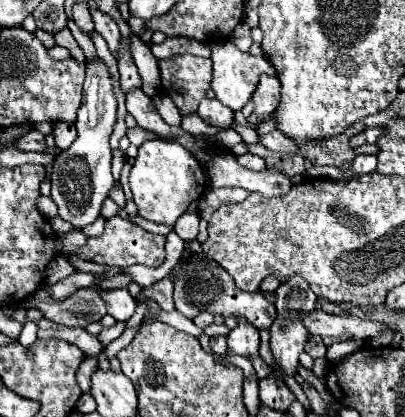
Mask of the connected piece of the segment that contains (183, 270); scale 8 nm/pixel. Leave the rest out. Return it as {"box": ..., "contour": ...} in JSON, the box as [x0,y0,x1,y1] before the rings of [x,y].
{"box":[173,253,277,329],"contour":[[[191,253],[191,257],[181,265],[177,265],[175,269],[177,269],[177,277],[173,279],[175,309],[189,319],[193,319],[201,311],[209,311],[213,315],[233,315],[233,317],[241,315],[247,317],[249,323],[253,323],[257,329],[269,329],[269,325],[277,317],[273,303],[269,303],[259,291],[247,293],[237,289],[233,279],[229,279],[229,273],[211,259],[207,259],[203,253]]]}

